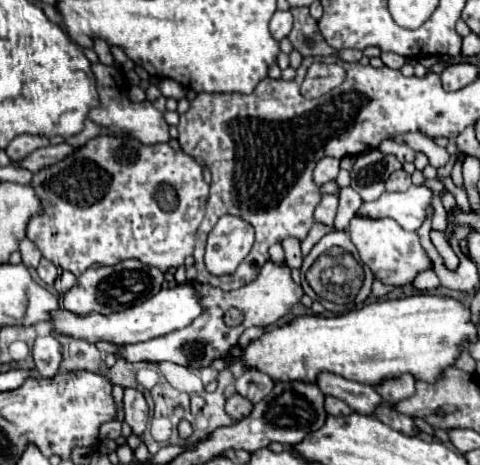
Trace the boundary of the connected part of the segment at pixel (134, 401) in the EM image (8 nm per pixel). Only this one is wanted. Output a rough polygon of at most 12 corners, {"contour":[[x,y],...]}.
{"contour":[[123,389],[125,421],[141,437],[149,413],[143,393]]}

